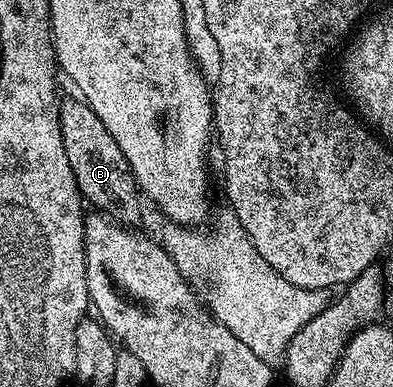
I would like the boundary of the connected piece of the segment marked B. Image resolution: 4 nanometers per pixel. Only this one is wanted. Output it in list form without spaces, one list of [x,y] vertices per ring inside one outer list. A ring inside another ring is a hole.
[[[64,96],[59,106],[59,130],[62,132],[62,146],[66,146],[66,158],[70,161],[70,170],[74,170],[76,185],[81,197],[89,205],[93,204],[97,213],[106,215],[117,224],[136,226],[140,220],[140,200],[142,193],[136,187],[136,179],[126,162],[126,154],[122,154],[118,142],[110,138],[110,130],[106,129],[105,123],[96,115],[93,108],[78,96]]]

